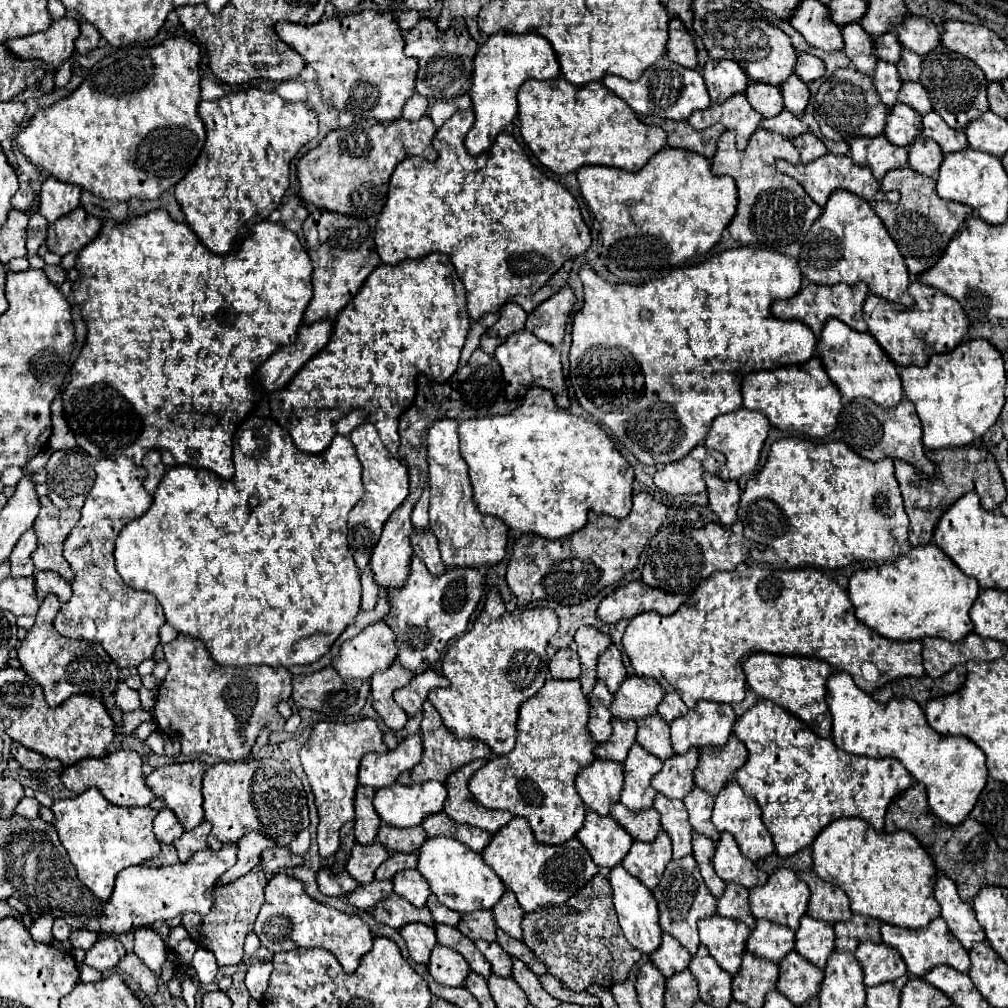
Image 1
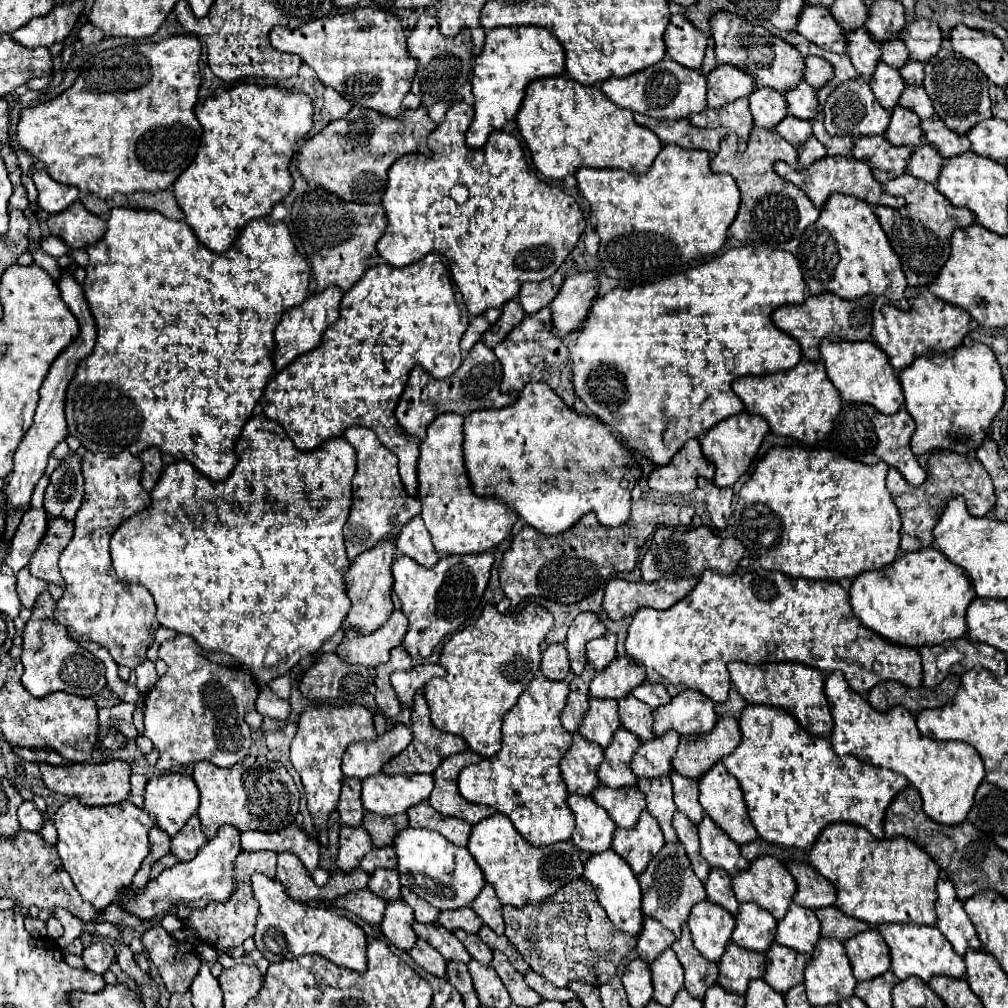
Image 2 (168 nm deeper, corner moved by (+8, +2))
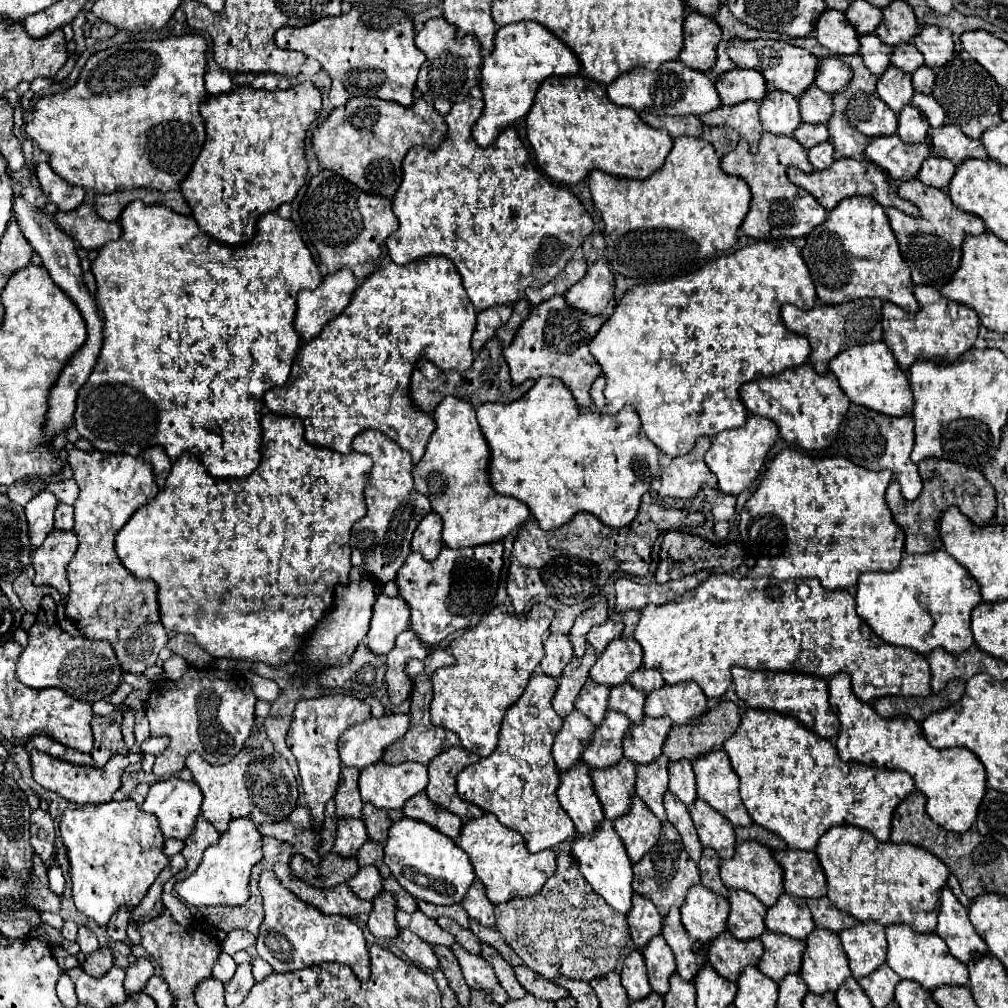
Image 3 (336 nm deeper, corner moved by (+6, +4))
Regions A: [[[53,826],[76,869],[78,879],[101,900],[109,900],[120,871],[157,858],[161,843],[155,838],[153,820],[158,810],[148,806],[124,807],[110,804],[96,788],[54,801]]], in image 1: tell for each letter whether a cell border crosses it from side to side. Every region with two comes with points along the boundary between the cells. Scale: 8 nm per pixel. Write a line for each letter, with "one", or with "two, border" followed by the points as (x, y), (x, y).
A: one

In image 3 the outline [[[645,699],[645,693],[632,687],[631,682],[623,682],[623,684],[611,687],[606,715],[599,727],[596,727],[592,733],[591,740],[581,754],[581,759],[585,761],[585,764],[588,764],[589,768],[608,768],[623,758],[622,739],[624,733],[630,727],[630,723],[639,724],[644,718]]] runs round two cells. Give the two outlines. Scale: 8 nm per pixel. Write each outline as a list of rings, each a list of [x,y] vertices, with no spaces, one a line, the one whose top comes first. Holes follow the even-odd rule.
[[[623,682],[623,684],[611,687],[608,709],[623,712],[631,723],[639,724],[645,715],[643,710],[645,699],[645,693],[632,687],[631,682]]]
[[[607,709],[599,727],[592,733],[581,759],[591,769],[608,768],[623,758],[622,739],[631,720],[616,710]]]

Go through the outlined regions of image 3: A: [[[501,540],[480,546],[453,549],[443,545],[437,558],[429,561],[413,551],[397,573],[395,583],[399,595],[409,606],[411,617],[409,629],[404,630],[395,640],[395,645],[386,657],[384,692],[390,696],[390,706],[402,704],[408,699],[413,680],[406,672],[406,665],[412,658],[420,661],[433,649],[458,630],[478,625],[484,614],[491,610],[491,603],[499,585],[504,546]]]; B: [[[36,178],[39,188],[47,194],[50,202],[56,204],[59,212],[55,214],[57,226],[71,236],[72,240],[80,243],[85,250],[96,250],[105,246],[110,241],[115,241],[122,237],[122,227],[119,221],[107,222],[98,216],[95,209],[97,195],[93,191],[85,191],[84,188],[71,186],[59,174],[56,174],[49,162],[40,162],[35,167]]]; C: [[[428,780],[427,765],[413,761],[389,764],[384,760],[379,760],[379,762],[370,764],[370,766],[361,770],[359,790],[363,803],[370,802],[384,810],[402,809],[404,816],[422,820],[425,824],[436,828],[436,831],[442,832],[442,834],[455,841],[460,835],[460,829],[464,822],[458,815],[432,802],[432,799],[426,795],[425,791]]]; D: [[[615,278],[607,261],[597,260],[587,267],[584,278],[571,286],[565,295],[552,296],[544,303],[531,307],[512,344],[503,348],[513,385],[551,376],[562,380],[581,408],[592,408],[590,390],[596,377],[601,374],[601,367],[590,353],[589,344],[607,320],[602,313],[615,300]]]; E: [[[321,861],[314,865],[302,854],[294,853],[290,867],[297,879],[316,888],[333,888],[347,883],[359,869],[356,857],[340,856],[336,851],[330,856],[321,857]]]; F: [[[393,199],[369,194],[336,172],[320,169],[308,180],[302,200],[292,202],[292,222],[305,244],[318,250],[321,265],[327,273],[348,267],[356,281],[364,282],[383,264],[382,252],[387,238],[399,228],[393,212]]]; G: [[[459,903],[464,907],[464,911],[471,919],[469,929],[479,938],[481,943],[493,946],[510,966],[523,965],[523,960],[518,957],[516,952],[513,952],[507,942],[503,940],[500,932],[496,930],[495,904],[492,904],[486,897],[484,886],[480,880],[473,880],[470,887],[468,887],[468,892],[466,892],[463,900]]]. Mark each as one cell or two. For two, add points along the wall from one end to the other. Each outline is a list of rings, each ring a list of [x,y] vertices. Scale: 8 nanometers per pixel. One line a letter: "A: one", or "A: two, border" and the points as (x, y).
A: two, border (409, 629), (420, 639), (429, 648)
B: two, border (87, 191), (84, 199), (77, 207), (71, 210), (59, 211)
C: two, border (424, 791), (415, 793), (400, 808)
D: two, border (565, 295), (564, 298), (577, 309), (586, 311), (589, 314), (601, 314)
E: one
F: one
G: two, border (471, 919), (475, 919), (483, 925), (494, 927)

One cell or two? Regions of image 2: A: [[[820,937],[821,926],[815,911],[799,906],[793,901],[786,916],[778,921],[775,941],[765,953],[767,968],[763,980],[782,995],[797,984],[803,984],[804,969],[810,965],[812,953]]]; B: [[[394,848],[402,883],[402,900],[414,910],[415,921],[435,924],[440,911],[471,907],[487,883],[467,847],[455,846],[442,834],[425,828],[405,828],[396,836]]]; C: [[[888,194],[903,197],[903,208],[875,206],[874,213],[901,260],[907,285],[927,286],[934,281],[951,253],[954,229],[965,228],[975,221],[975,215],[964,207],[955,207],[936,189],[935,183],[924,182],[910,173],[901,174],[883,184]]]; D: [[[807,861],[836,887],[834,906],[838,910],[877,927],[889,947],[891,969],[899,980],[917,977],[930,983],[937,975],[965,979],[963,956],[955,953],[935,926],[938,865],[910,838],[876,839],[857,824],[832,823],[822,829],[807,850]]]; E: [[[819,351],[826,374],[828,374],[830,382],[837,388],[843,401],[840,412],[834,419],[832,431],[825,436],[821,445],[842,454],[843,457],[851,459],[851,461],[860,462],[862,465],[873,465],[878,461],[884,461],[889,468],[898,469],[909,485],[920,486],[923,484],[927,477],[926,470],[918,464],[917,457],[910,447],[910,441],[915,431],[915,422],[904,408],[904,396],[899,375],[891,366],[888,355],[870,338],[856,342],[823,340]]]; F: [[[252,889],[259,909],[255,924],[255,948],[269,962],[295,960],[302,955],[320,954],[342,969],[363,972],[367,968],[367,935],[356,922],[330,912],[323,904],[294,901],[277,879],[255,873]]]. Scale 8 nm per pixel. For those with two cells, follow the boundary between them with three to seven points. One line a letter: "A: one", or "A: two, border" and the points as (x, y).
A: two, border (774, 942), (793, 949), (811, 955)
B: two, border (402, 887), (407, 887), (439, 911)
C: one
D: two, border (934, 925), (910, 922), (885, 922), (879, 923), (876, 926)
E: two, border (843, 401), (870, 403), (886, 414), (893, 413), (901, 407), (903, 408)
F: one

